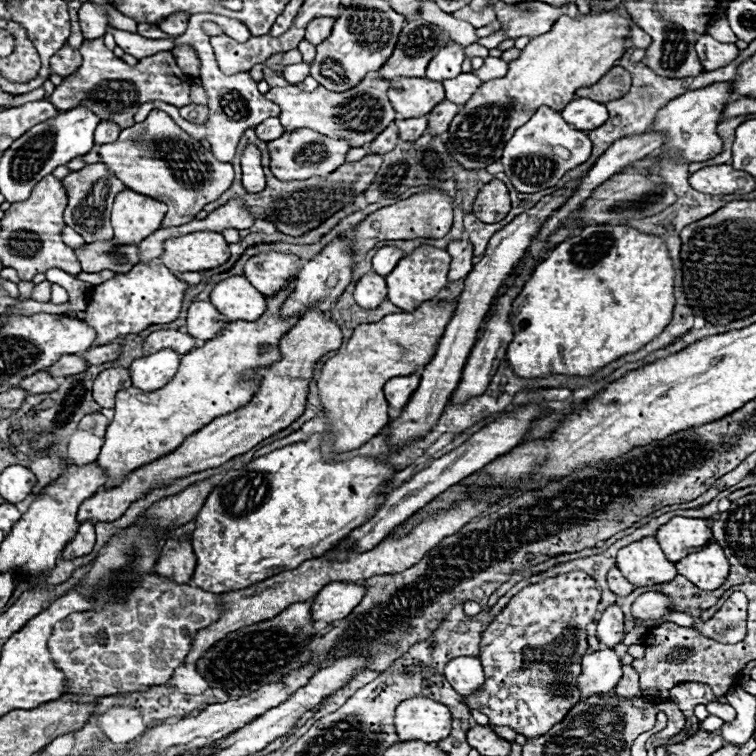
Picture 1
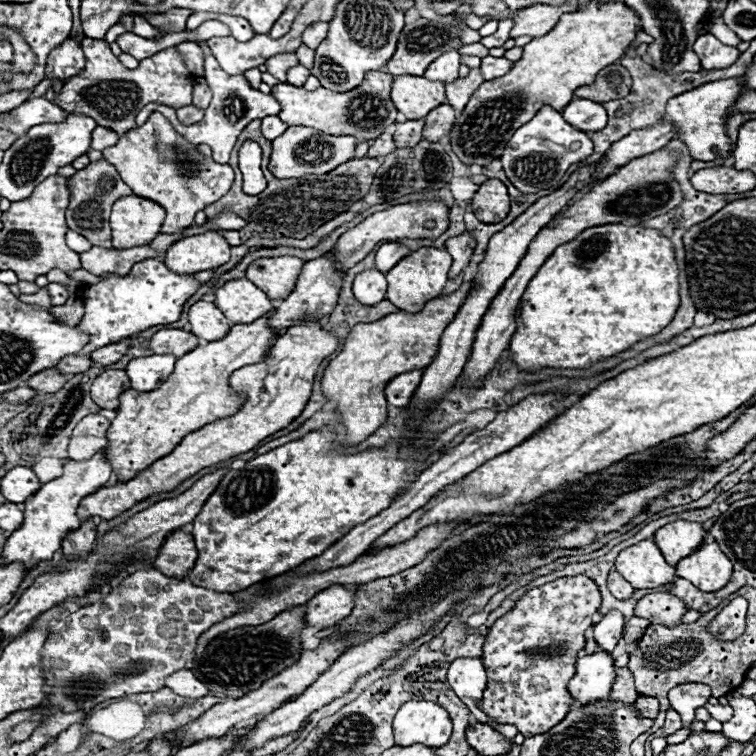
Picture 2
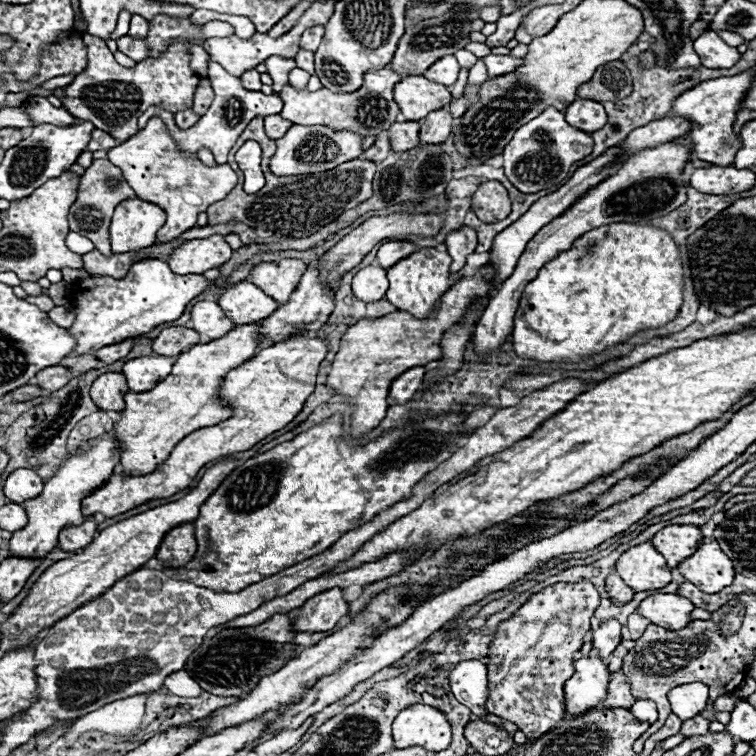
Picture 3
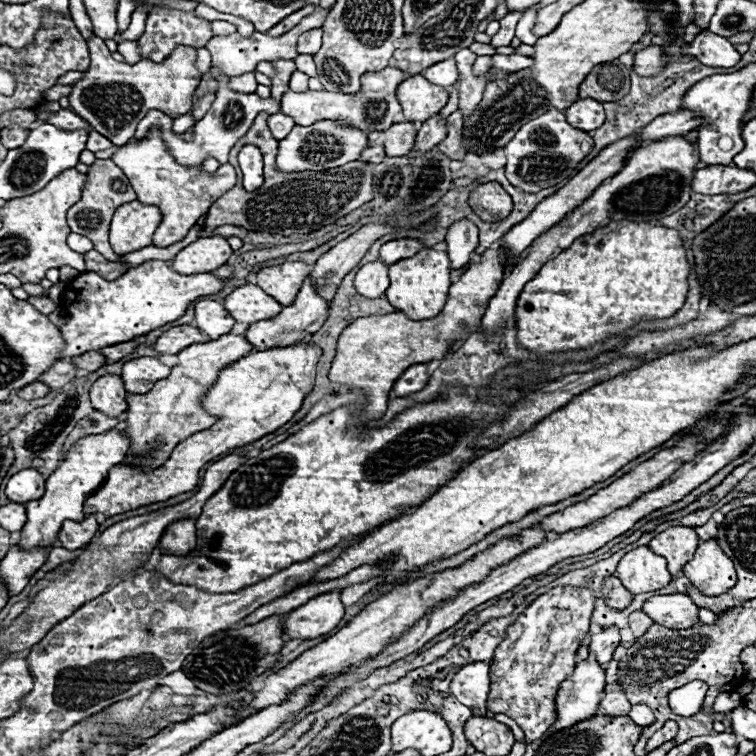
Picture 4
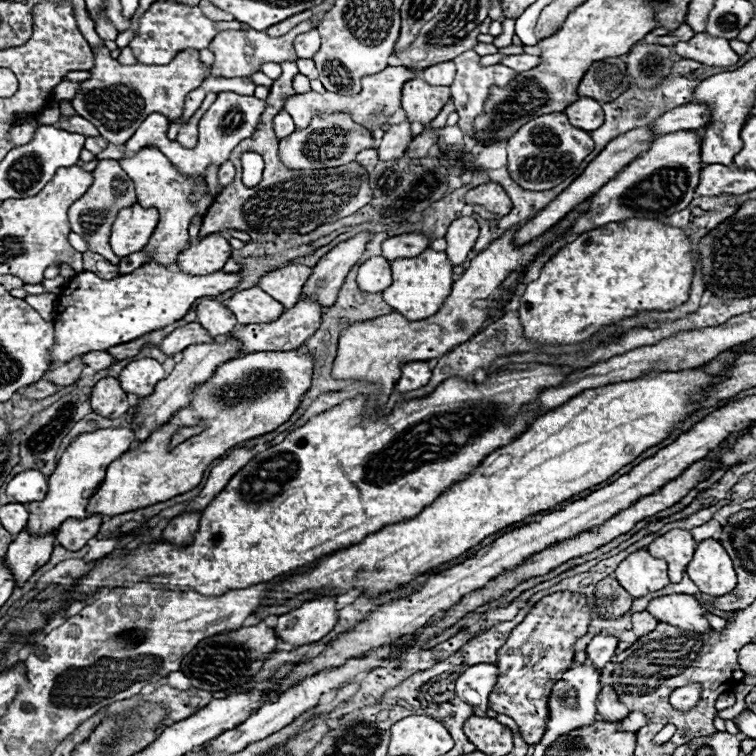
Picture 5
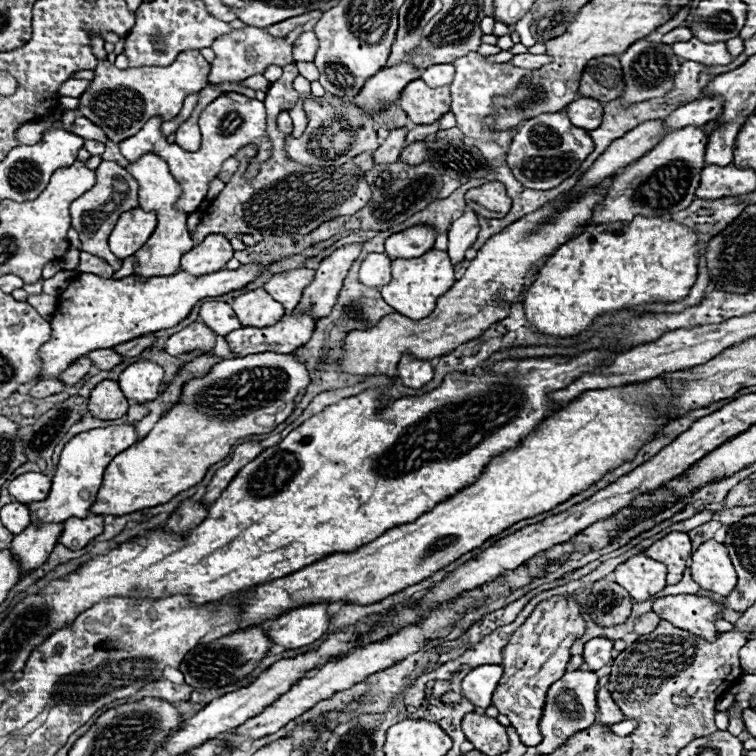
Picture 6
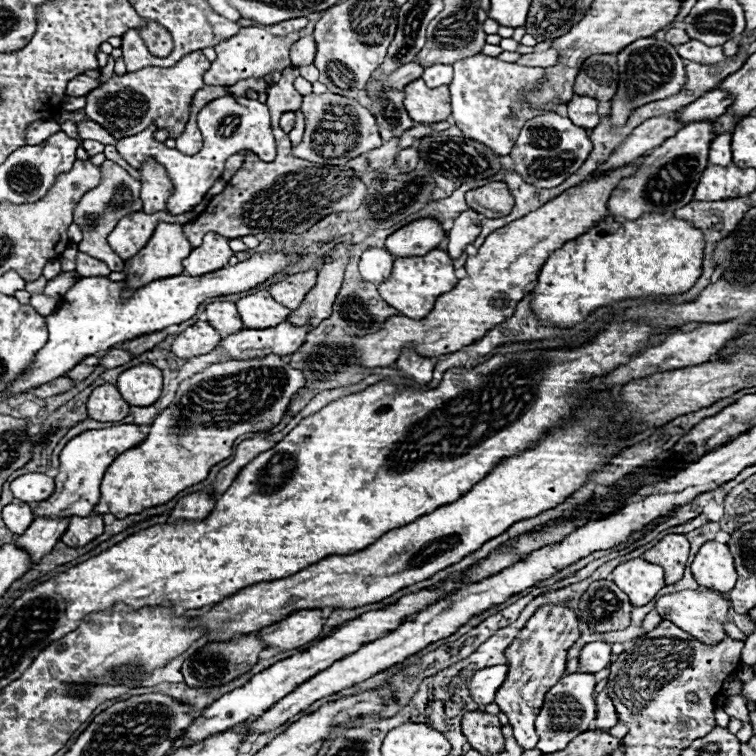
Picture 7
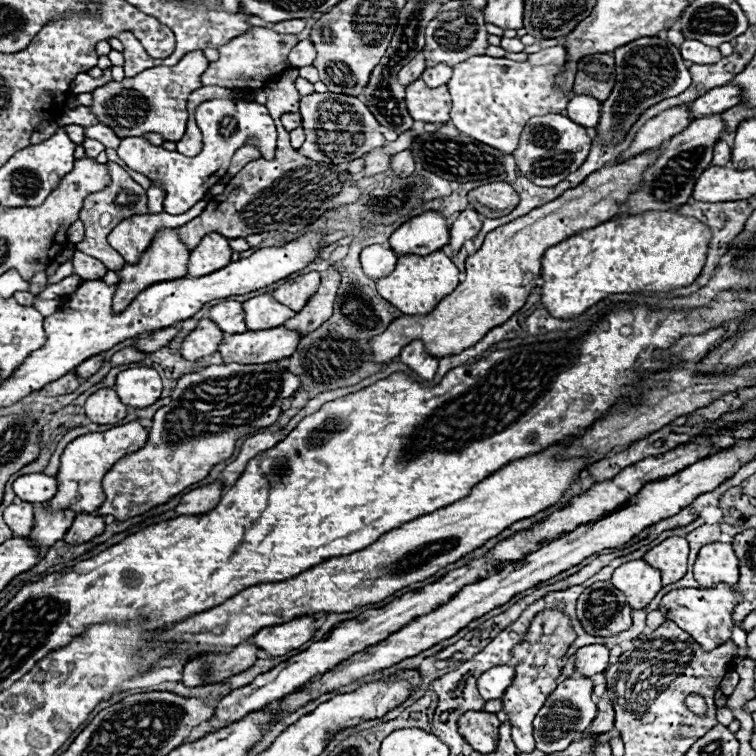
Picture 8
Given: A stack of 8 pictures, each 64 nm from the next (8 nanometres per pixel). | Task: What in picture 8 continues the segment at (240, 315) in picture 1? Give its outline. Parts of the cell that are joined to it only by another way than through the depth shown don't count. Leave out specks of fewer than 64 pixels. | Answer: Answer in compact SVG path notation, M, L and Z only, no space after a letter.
M262 294L256 298L250 298L242 304L246 314L246 326L250 330L266 330L276 328L278 324L284 324L294 316L294 312L286 306L282 306L278 300L274 300L272 294Z

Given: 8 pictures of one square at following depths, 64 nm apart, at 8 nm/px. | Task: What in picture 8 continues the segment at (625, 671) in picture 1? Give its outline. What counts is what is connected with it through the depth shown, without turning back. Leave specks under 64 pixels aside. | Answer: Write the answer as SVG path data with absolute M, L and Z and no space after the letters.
M602 696L598 702L598 714L582 736L598 736L598 734L610 732L612 728L614 728L614 710L612 710L610 700L606 696Z

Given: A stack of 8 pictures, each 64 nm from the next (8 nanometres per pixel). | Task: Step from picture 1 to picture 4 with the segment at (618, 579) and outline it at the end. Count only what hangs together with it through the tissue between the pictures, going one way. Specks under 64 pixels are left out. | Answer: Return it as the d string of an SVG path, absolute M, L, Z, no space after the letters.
M608 576L602 584L602 598L614 610L624 610L632 602L632 594L622 586L622 582L614 576Z

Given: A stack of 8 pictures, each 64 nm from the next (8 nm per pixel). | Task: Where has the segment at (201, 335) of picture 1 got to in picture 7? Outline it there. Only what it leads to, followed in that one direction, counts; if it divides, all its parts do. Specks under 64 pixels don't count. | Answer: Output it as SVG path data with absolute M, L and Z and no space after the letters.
M234 302L208 304L206 306L206 318L218 332L222 332L222 336L228 336L230 332L238 332L244 328Z

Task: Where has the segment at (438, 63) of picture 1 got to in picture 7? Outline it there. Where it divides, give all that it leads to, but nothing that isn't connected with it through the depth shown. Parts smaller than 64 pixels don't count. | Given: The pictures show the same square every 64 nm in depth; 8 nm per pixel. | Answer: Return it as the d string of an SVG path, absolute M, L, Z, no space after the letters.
M434 64L434 66L424 70L422 80L430 88L438 88L442 84L450 84L450 80L452 80L452 66L450 64Z

